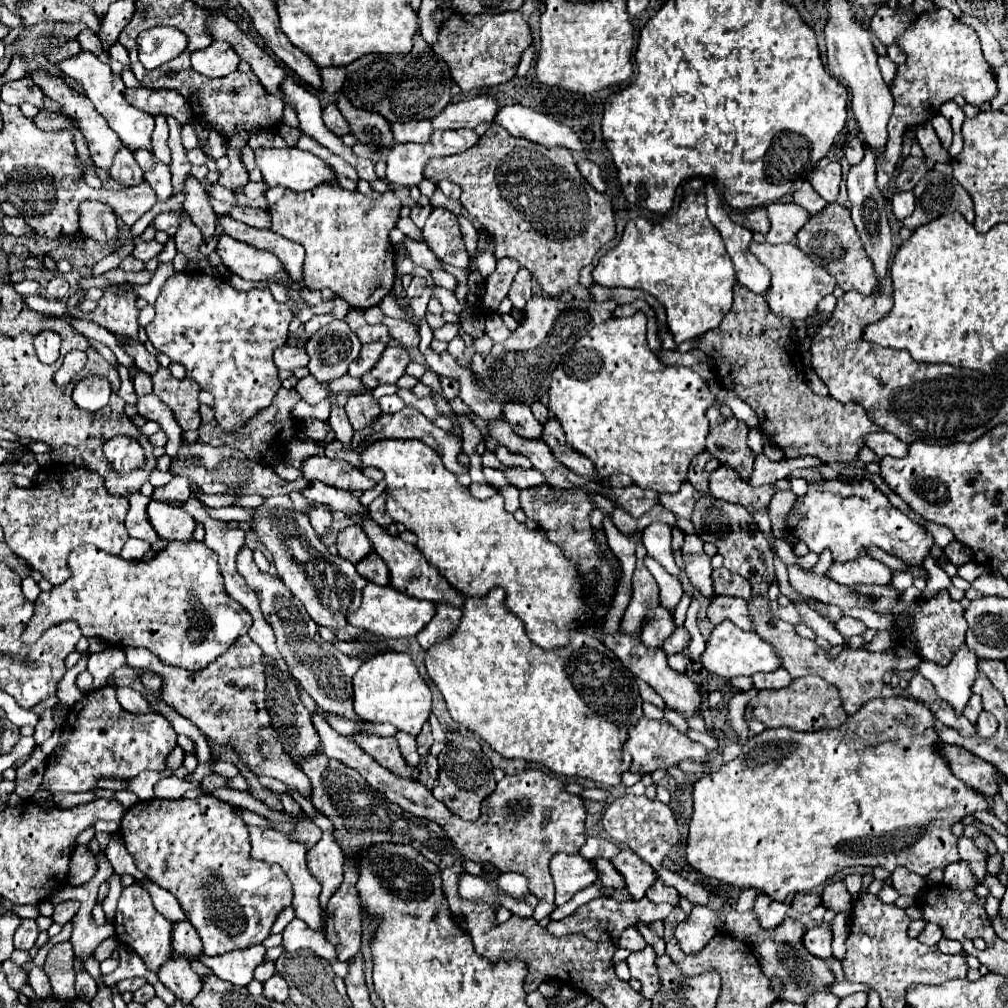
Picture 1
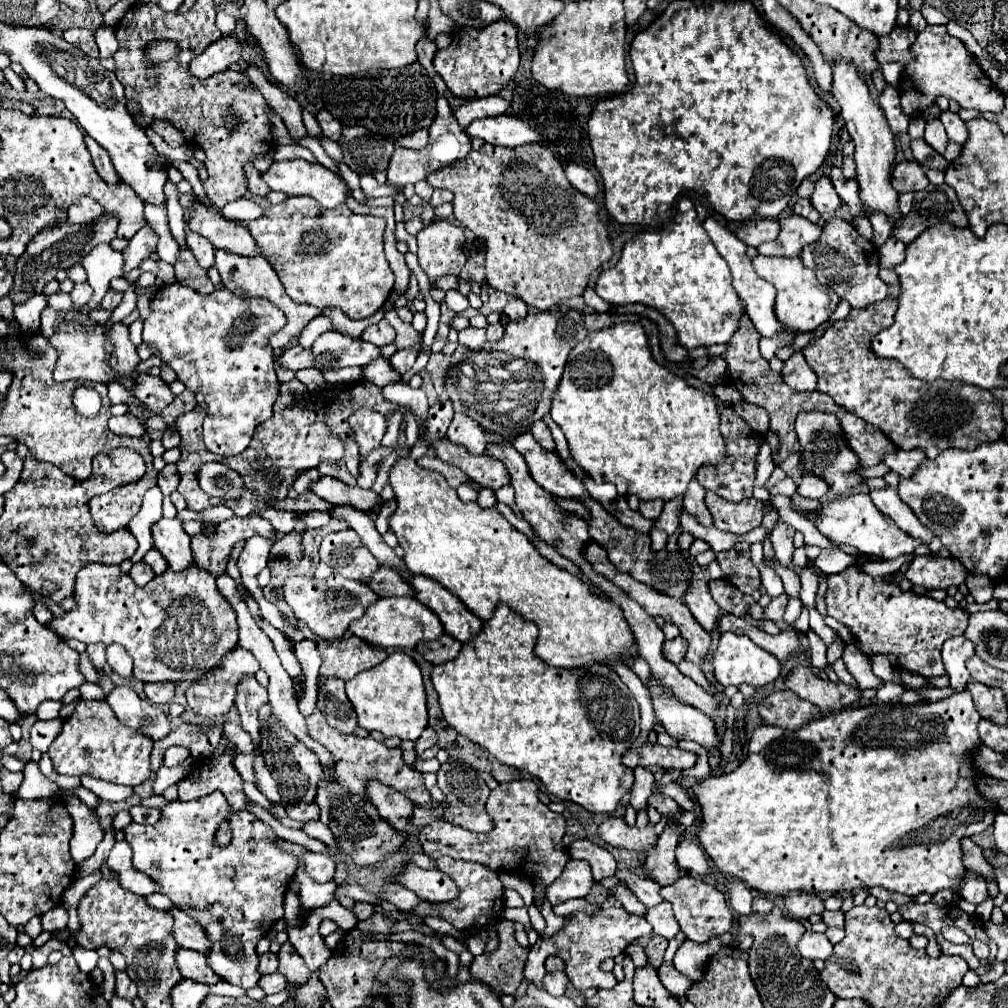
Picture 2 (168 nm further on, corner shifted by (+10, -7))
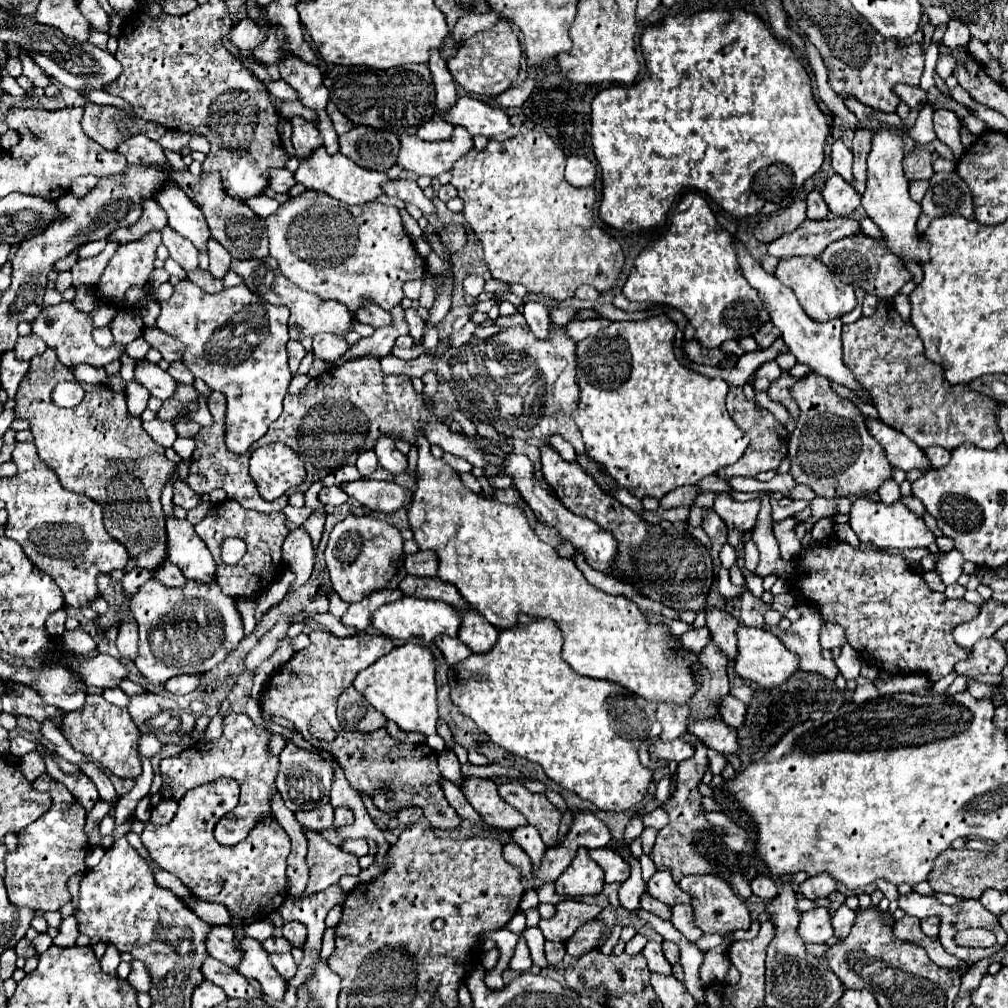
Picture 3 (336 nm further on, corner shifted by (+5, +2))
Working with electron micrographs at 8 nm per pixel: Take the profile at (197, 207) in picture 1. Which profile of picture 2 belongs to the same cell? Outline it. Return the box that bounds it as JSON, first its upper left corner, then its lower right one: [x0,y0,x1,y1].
[186,218,214,268]

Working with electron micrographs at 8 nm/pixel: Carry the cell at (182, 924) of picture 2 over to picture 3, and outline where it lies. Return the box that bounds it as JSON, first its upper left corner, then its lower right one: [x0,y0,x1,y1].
[207,927,241,969]

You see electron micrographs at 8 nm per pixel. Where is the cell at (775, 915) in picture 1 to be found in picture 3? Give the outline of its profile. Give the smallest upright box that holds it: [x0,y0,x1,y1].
[751,875,777,901]

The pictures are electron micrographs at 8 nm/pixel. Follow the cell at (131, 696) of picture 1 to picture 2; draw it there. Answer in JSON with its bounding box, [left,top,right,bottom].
[106,686,170,740]

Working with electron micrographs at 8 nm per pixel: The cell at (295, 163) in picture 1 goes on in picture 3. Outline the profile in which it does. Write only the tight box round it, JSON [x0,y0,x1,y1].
[295,147,389,205]

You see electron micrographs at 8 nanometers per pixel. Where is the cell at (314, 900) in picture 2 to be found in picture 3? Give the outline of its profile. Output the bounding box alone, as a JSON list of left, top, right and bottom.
[281,887,345,989]

